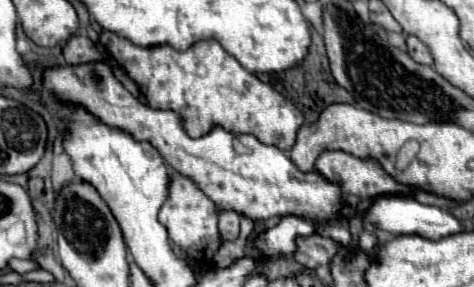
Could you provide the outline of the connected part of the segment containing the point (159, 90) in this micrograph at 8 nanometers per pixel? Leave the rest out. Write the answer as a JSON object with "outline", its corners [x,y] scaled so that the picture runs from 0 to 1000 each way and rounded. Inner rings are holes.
{"outline":[[[215,108],[211,143],[228,164],[249,226],[262,233],[270,268],[291,289],[321,380],[363,380],[384,401],[386,443],[401,477],[422,477],[451,436],[468,436],[494,463],[540,470],[553,498],[582,505],[599,533],[616,519],[624,463],[641,429],[633,380],[578,303],[519,247],[460,143],[426,136],[384,185],[359,157],[300,171],[232,108]]]}

